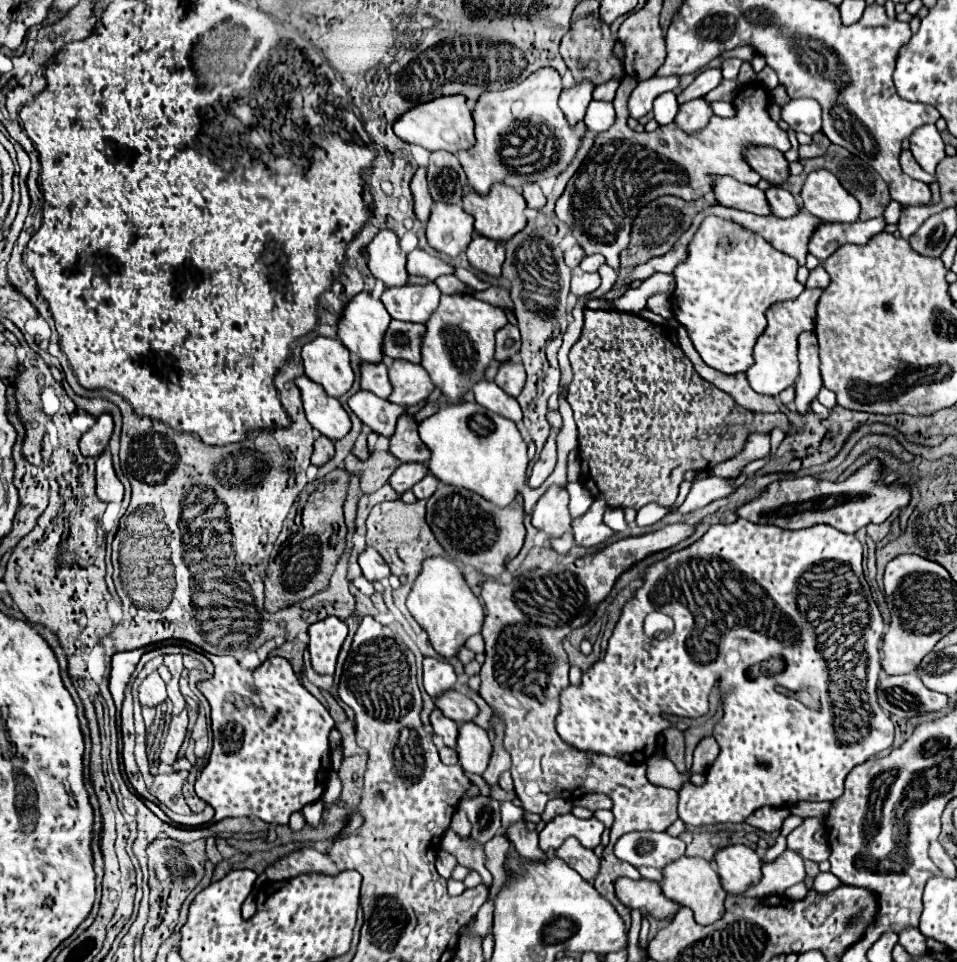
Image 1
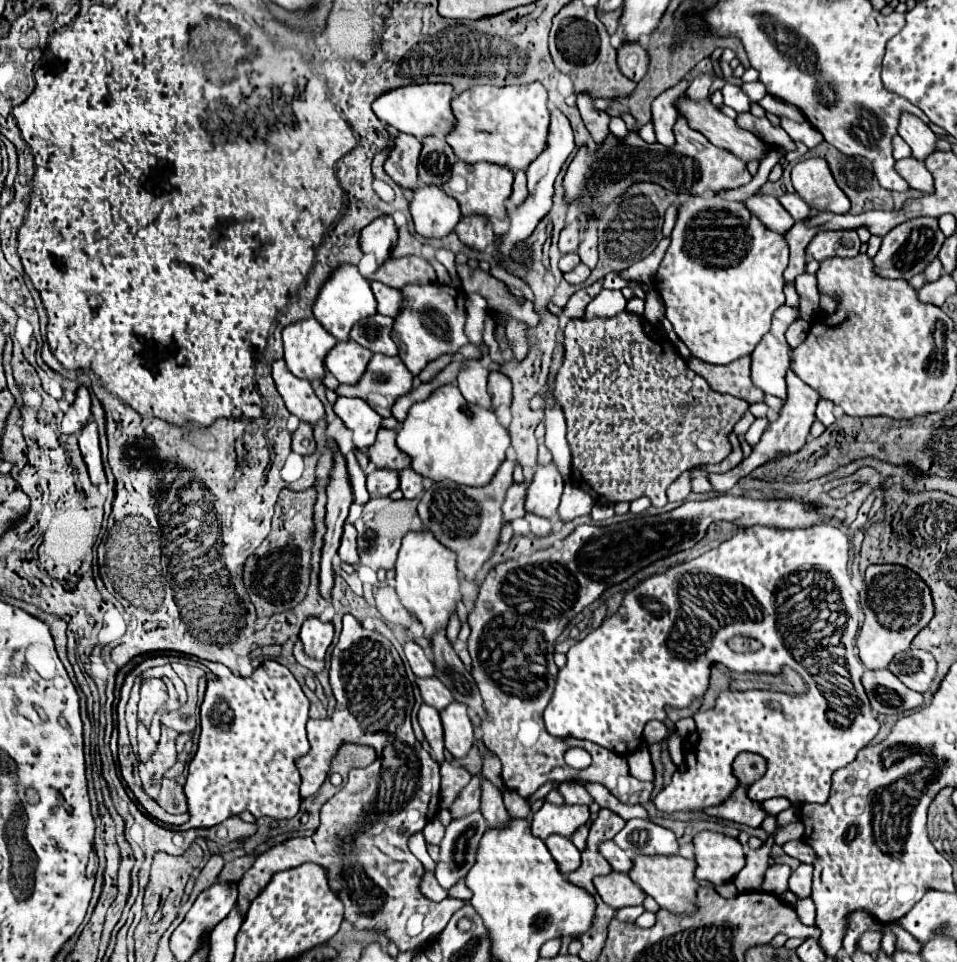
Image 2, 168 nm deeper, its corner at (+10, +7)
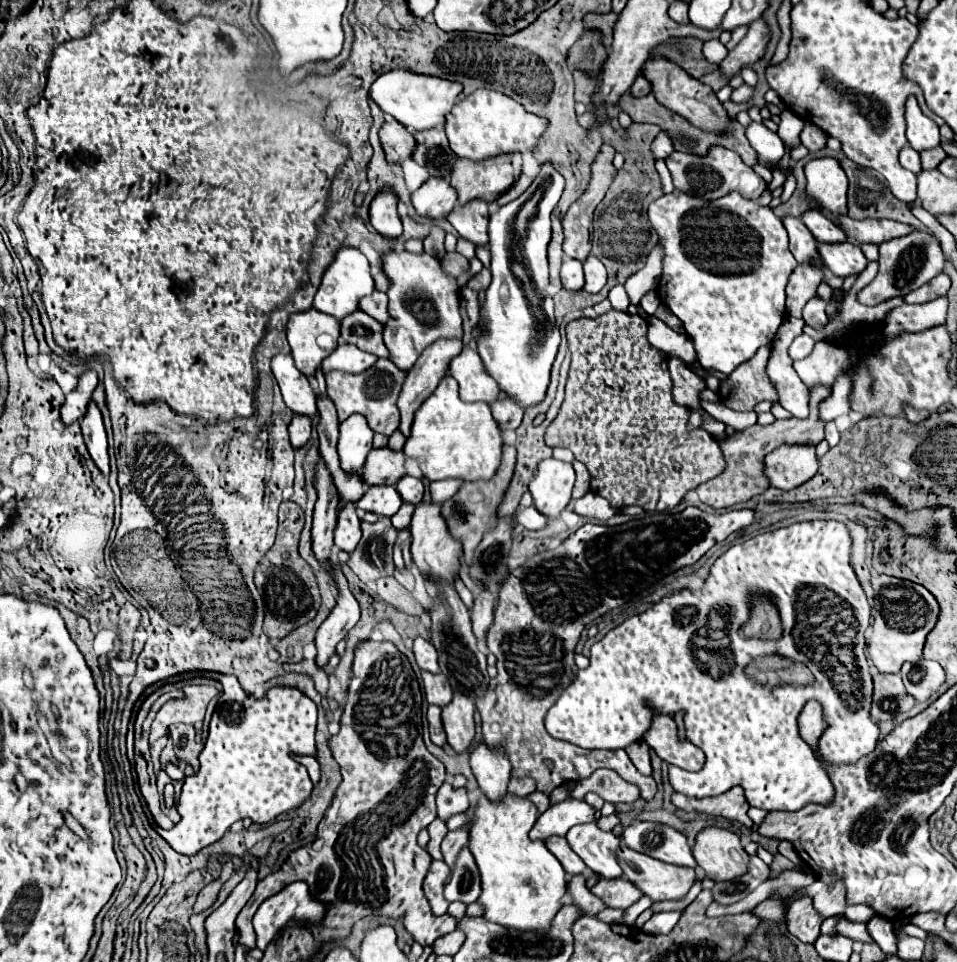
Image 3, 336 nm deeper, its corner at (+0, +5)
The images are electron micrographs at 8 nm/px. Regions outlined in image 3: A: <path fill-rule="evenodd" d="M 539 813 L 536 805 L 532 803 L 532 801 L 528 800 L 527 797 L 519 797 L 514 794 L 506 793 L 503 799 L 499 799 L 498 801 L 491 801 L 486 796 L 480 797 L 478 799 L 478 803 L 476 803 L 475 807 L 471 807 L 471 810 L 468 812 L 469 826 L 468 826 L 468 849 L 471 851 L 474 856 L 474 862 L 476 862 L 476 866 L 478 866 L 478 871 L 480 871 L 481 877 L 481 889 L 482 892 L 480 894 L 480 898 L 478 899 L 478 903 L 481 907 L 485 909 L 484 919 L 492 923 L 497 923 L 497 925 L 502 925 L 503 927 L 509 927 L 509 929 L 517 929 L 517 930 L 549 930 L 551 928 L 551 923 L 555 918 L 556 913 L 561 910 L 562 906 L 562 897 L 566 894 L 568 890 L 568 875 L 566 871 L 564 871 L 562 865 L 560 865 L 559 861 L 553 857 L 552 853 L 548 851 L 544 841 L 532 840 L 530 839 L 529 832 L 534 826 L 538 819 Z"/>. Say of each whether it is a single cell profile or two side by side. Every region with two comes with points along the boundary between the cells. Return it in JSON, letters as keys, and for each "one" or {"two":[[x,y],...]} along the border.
{"A":"one"}

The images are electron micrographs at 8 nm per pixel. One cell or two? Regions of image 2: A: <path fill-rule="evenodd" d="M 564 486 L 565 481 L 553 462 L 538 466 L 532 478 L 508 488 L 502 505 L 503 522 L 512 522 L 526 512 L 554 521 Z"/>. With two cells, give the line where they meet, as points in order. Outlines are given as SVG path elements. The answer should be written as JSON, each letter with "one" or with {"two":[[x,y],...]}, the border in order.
{"A":{"two":[[531,478],[525,493],[524,508],[527,511]]}}

